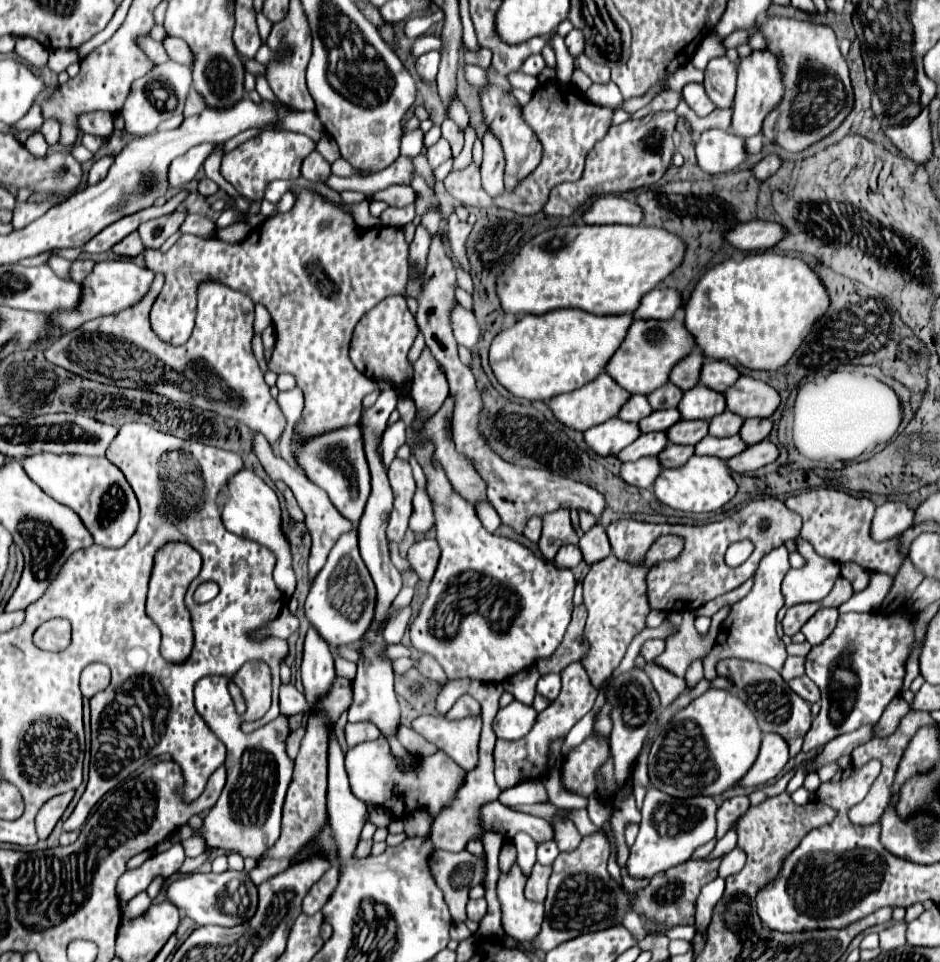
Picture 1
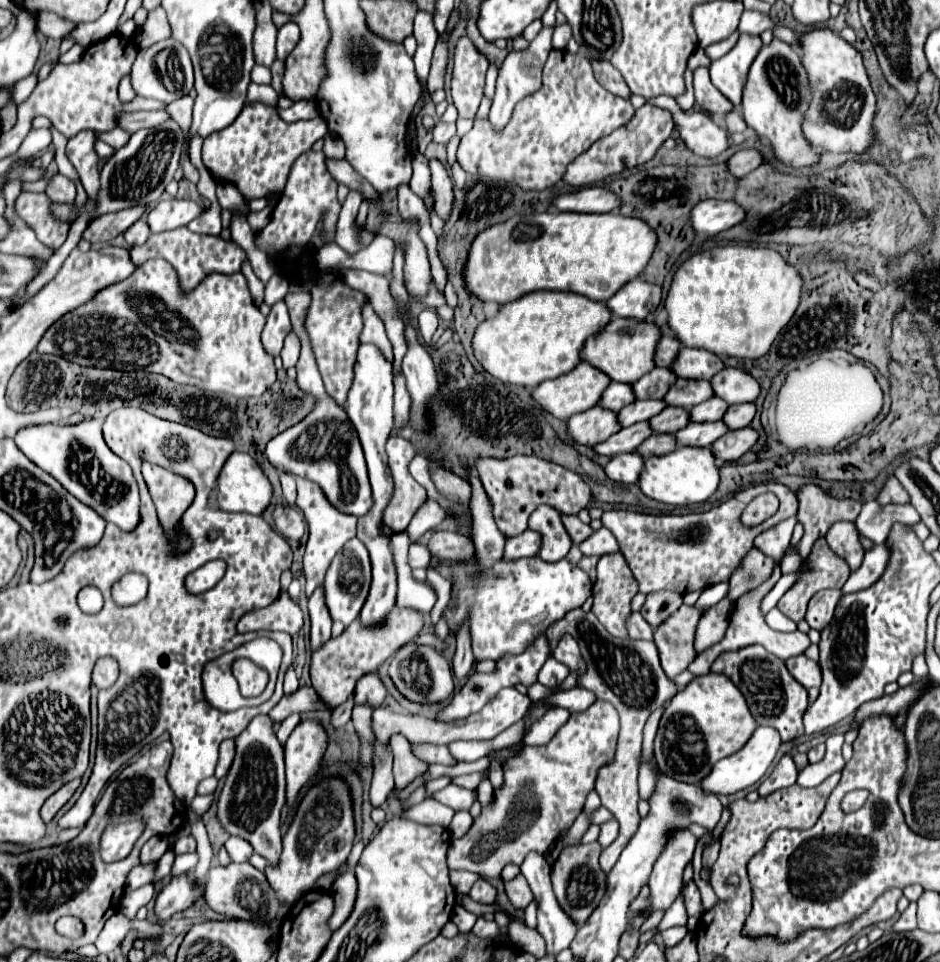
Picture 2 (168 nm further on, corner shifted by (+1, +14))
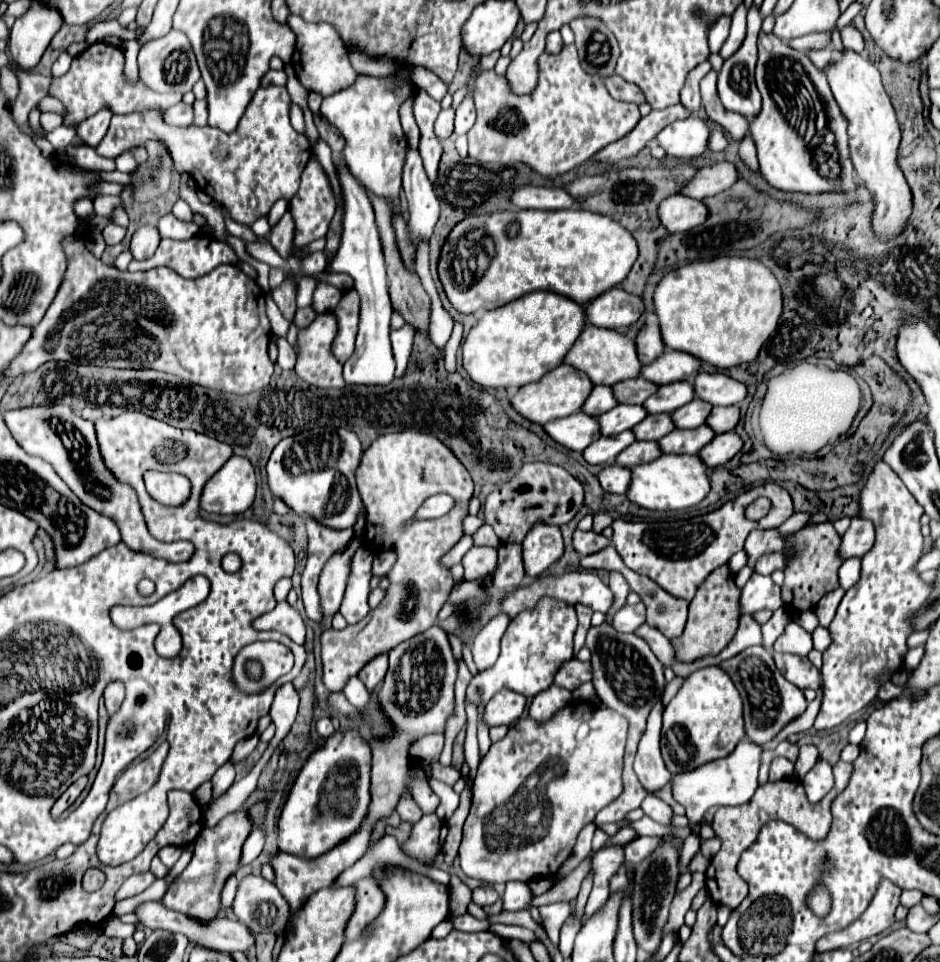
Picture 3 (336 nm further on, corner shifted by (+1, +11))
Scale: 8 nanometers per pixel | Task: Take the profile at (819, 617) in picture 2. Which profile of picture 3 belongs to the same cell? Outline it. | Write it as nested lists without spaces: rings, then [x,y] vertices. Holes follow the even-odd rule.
[[[838,588],[838,590],[828,592],[826,596],[822,596],[822,600],[816,604],[814,612],[816,612],[818,620],[820,620],[820,626],[828,628],[828,624],[832,622],[834,614],[836,614],[836,608],[838,608],[838,604],[840,604],[842,596],[844,596],[844,590],[842,590],[842,588]]]

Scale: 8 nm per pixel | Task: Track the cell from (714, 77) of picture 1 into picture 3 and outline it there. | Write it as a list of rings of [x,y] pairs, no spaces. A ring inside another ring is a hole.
[[[752,6],[752,10],[748,12],[748,32],[746,32],[746,38],[744,38],[742,46],[728,60],[724,60],[724,66],[718,72],[718,94],[720,94],[720,100],[722,100],[724,108],[732,110],[732,112],[738,112],[746,118],[754,118],[758,114],[758,110],[762,108],[760,92],[754,84],[754,66],[756,66],[756,58],[758,58],[758,46],[756,44],[758,44],[760,26],[762,26],[762,14],[758,12],[756,6]]]

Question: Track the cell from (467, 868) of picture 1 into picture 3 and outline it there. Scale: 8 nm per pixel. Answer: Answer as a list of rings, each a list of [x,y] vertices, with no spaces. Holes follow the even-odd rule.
[[[584,700],[570,702],[552,720],[548,720],[544,724],[536,724],[532,718],[522,718],[514,726],[510,726],[506,738],[492,744],[488,754],[482,758],[482,762],[478,766],[478,774],[476,774],[474,788],[472,788],[474,800],[472,800],[472,808],[470,808],[470,814],[468,814],[466,824],[464,824],[464,838],[462,838],[460,852],[458,852],[460,868],[464,870],[464,874],[470,876],[470,878],[478,878],[478,880],[482,880],[486,884],[504,884],[508,880],[532,880],[536,876],[554,876],[556,870],[560,868],[560,864],[572,852],[572,846],[576,842],[578,832],[588,822],[592,822],[594,816],[606,804],[610,804],[610,800],[614,800],[614,798],[618,798],[622,794],[622,756],[624,756],[624,744],[626,744],[626,730],[628,730],[628,724],[626,724],[624,716],[620,716],[618,712],[614,712],[610,708],[600,708],[596,704],[588,704]],[[582,724],[590,726],[590,732],[586,736],[582,736],[582,734],[578,736],[578,728]]]

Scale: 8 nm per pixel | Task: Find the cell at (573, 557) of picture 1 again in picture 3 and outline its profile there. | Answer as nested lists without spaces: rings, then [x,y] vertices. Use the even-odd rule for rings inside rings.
[[[536,522],[524,542],[522,542],[522,556],[524,556],[524,568],[530,578],[536,578],[538,574],[546,572],[554,562],[558,562],[564,554],[564,540],[558,526]]]

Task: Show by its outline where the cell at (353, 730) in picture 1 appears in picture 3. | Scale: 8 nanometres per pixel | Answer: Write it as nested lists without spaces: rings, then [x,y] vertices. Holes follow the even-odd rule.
[[[388,654],[376,656],[370,664],[366,664],[366,668],[362,668],[362,672],[358,674],[358,678],[364,682],[366,690],[372,692],[386,676],[386,668],[388,668]]]

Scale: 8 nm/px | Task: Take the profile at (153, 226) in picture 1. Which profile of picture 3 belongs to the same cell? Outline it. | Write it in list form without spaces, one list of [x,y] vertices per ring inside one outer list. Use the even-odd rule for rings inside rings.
[[[164,214],[158,220],[158,232],[162,238],[176,238],[176,240],[186,240],[190,236],[196,236],[200,226],[196,222],[184,222],[178,220],[174,214]]]

